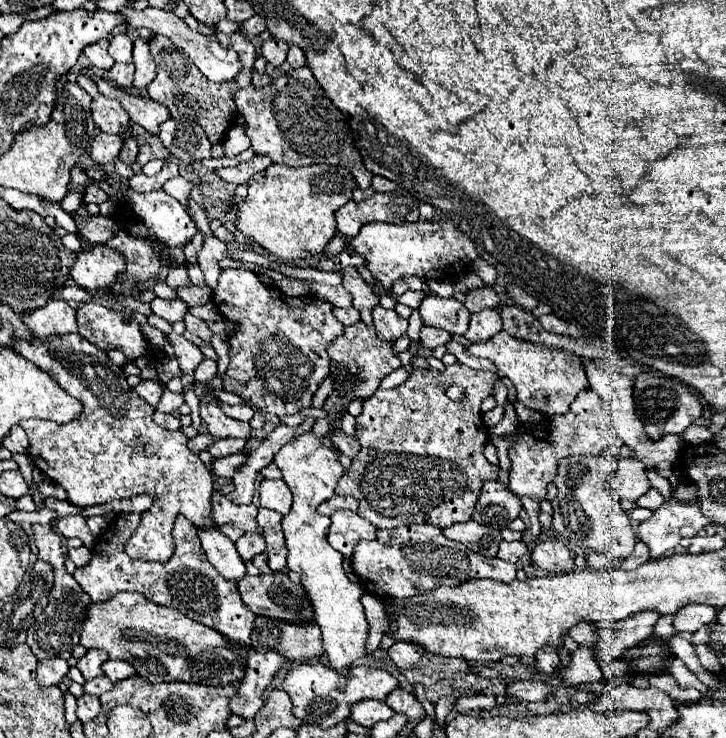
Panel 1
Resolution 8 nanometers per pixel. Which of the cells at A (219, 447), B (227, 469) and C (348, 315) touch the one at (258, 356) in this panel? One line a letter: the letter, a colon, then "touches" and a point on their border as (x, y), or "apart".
A: apart
B: apart
C: touches (337, 317)

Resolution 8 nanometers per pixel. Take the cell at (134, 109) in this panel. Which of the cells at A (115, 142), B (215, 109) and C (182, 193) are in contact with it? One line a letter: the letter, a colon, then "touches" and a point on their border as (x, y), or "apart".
A: apart
B: touches (161, 104)
C: apart

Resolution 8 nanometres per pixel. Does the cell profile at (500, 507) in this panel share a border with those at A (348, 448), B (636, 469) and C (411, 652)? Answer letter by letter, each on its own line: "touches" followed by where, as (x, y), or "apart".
A: apart
B: apart
C: apart

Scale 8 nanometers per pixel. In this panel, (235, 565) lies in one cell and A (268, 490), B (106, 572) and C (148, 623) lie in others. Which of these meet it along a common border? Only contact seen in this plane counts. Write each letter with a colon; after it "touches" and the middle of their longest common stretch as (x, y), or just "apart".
A: apart
B: touches (209, 560)
C: apart

